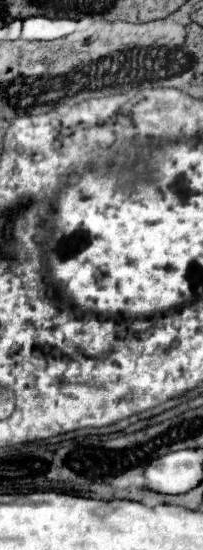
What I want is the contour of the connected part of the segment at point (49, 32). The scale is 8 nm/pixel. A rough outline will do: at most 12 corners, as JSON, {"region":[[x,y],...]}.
{"region":[[22,20],[22,40],[56,40],[74,32],[74,20]]}

